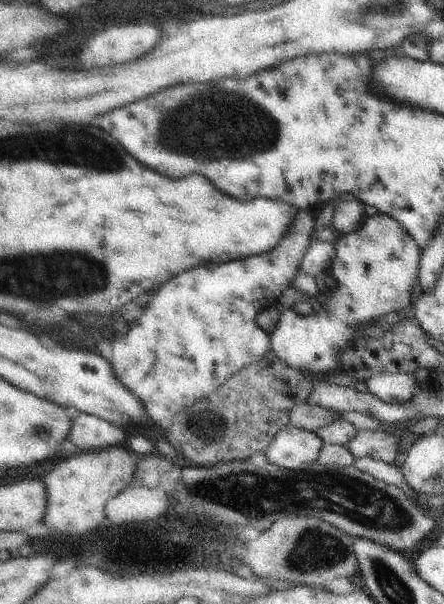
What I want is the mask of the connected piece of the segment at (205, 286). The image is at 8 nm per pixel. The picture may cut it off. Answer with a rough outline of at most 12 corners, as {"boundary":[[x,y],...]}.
{"boundary":[[319,226],[157,289],[115,377],[167,426],[271,350]]}

